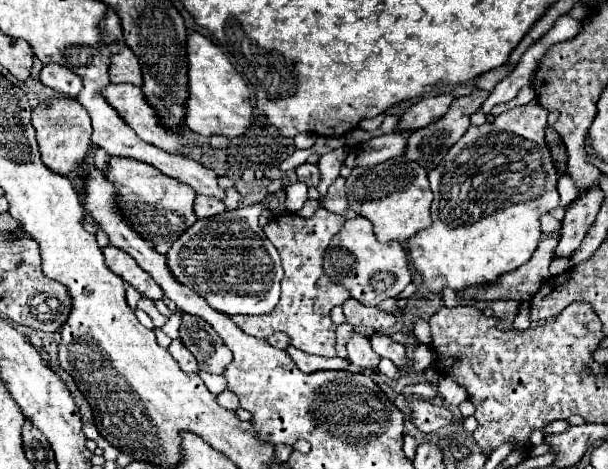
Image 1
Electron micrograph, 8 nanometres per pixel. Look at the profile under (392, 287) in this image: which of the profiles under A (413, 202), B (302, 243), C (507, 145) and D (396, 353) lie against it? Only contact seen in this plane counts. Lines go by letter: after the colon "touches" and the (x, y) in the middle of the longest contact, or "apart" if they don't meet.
A: touches (376, 235)
B: touches (323, 268)
C: touches (408, 255)
D: apart

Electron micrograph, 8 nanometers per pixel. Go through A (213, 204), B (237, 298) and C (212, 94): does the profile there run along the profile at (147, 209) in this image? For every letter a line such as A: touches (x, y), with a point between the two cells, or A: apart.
A: touches (193, 207)
B: touches (186, 229)
C: apart

